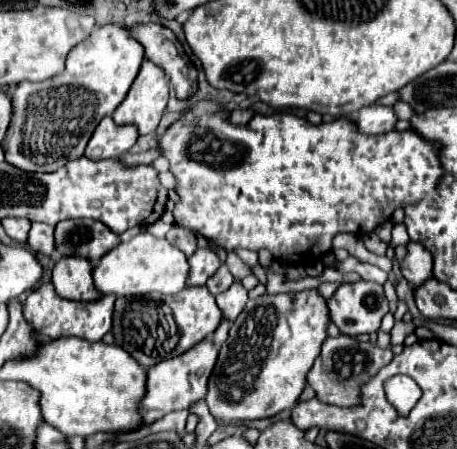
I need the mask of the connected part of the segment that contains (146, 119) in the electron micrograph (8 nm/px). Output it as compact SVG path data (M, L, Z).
M144 60L128 96L112 114L114 122L134 124L140 136L154 132L168 104L168 92L170 88L164 70L150 60Z

